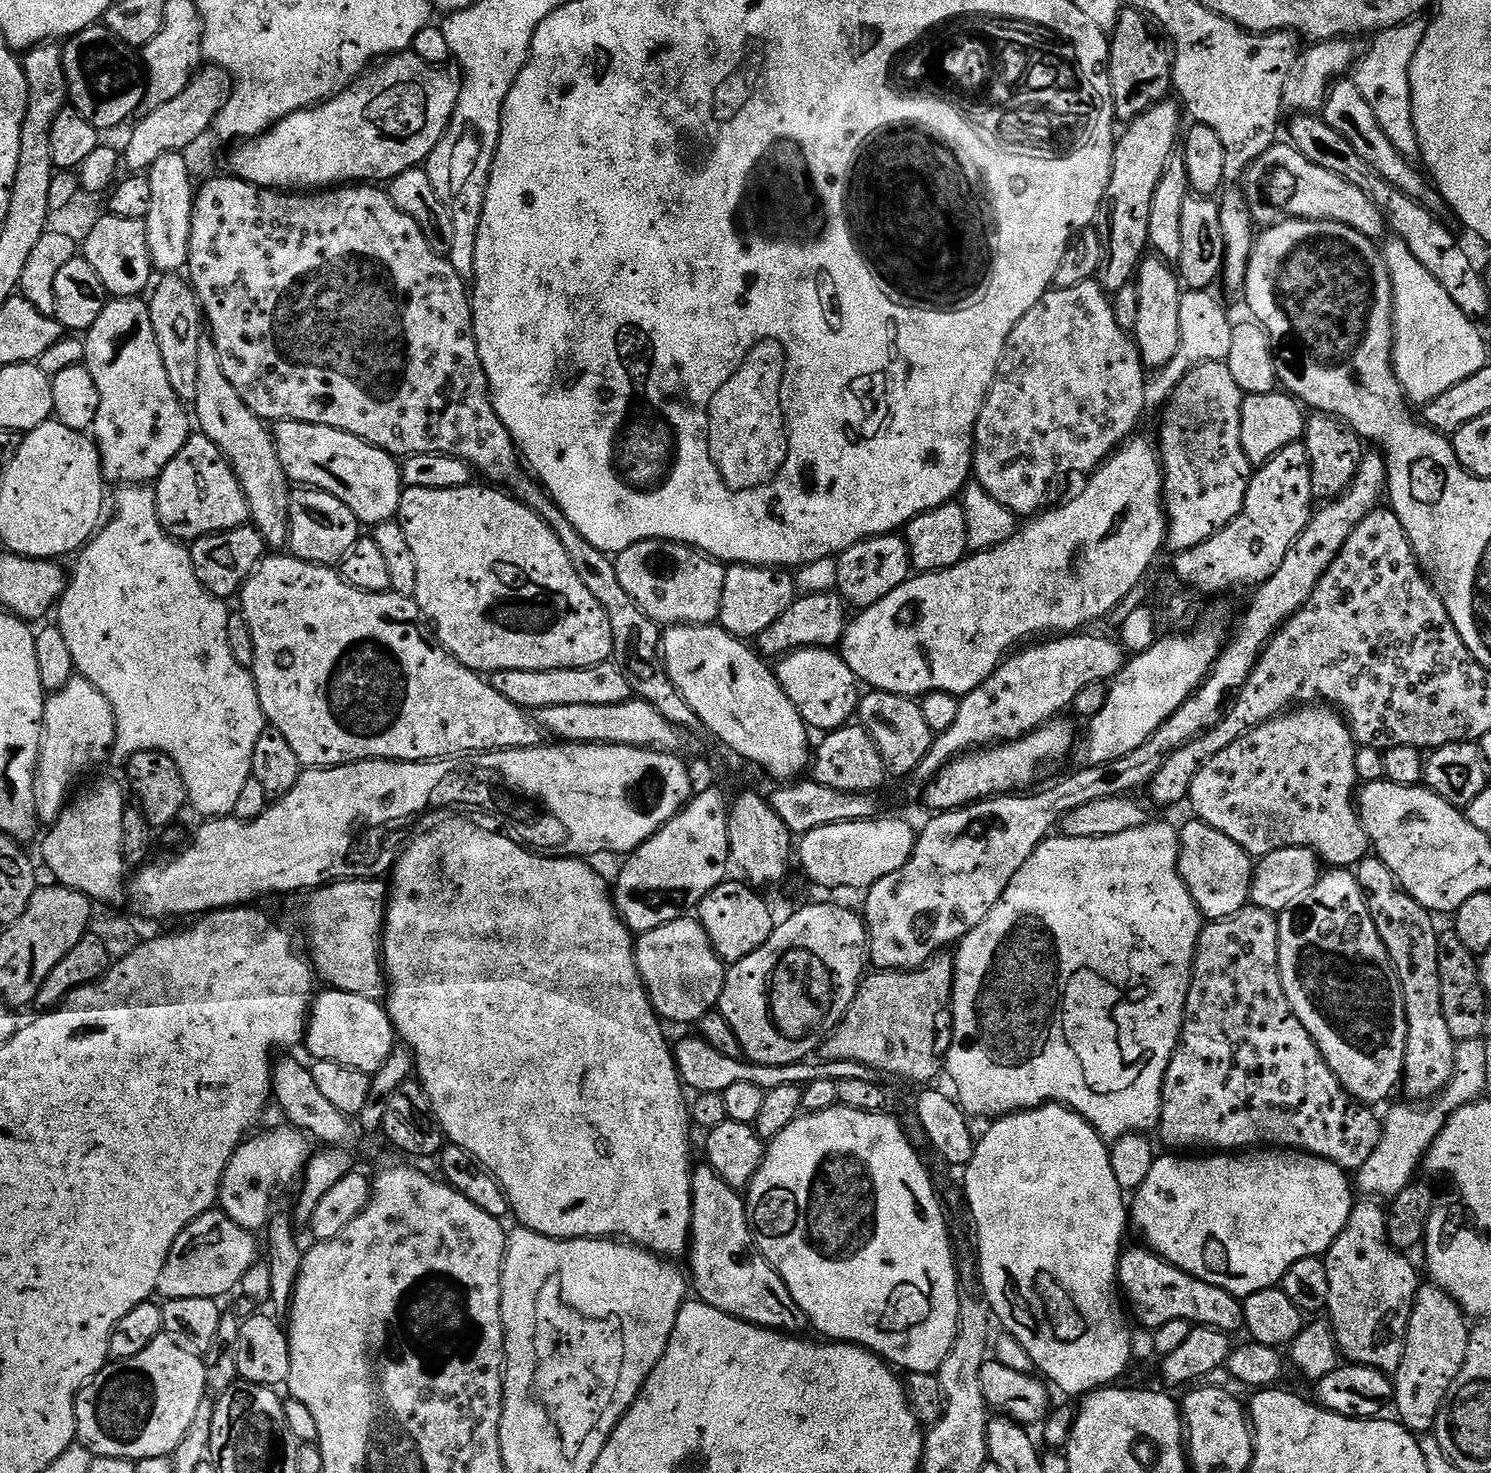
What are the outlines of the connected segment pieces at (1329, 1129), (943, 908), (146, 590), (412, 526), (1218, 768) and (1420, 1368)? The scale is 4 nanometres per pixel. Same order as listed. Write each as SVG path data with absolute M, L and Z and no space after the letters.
M1255 906L1244 908L1238 914L1234 914L1225 920L1214 920L1205 923L1200 929L1200 937L1198 938L1198 946L1196 947L1196 957L1194 958L1194 966L1192 967L1192 981L1190 982L1190 990L1186 998L1186 1010L1184 1011L1184 1029L1180 1032L1180 1045L1174 1050L1174 1054L1170 1058L1170 1066L1166 1070L1166 1078L1162 1086L1162 1106L1160 1107L1160 1123L1158 1125L1158 1133L1160 1132L1160 1140L1165 1144L1168 1150L1211 1150L1216 1154L1232 1154L1237 1150L1252 1150L1257 1146L1275 1146L1285 1150L1295 1150L1298 1152L1309 1152L1311 1156L1317 1156L1323 1160L1329 1160L1338 1165L1339 1168L1345 1170L1360 1169L1364 1162L1370 1158L1370 1154L1374 1153L1374 1148L1378 1146L1382 1120L1376 1117L1371 1107L1367 1104L1361 1104L1355 1100L1350 1093L1345 1090L1338 1082L1335 1074L1330 1070L1330 1066L1326 1066L1326 1058L1322 1058L1322 1054L1318 1050L1318 1046L1314 1042L1314 1038L1310 1038L1310 1034L1306 1030L1306 1026L1302 1026L1302 1022L1298 1022L1298 1018L1294 1014L1294 1010L1290 1006L1290 1002L1286 998L1286 990L1282 990L1282 978L1280 977L1280 967L1278 966L1278 934L1280 933L1280 921L1277 913L1270 910L1262 910Z
M1365 451L1358 474L1353 478L1352 485L1342 493L1337 500L1329 500L1323 506L1317 507L1311 513L1310 519L1304 525L1304 532L1294 542L1294 546L1282 558L1282 566L1278 566L1276 573L1264 584L1255 589L1256 597L1252 605L1244 612L1244 618L1240 625L1235 625L1230 639L1225 643L1224 650L1216 659L1212 667L1212 673L1207 676L1194 690L1194 694L1138 750L1130 750L1126 758L1118 758L1114 762L1105 764L1088 764L1077 772L1069 774L1065 780L1057 782L1053 788L1045 792L1033 791L1031 794L1005 794L993 796L987 800L980 800L977 804L970 804L967 808L955 808L952 812L942 812L933 815L932 821L923 829L919 829L916 838L916 849L912 856L902 866L902 870L894 870L894 874L886 874L871 888L867 889L868 901L862 907L862 915L865 924L868 925L868 954L873 969L885 972L910 972L913 968L922 968L929 960L964 939L964 935L990 910L994 910L994 902L1002 898L1006 886L1010 886L1010 878L1022 866L1026 866L1026 858L1034 854L1034 850L1043 840L1047 840L1052 828L1061 823L1062 817L1072 810L1078 810L1078 806L1086 806L1086 802L1094 802L1097 798L1114 798L1136 794L1136 791L1145 789L1152 783L1154 774L1162 770L1166 758L1178 750L1182 750L1192 740L1197 740L1202 734L1206 734L1223 718L1225 711L1233 699L1240 695L1244 683L1254 670L1258 658L1264 653L1264 647L1272 641L1276 631L1291 618L1295 612L1300 611L1304 604L1314 594L1316 583L1326 574L1326 570L1338 558L1342 546L1356 527L1376 508L1381 507L1386 496L1388 486L1388 462L1379 451Z
M120 486L116 491L116 513L97 531L96 535L84 545L79 553L80 561L76 569L70 572L63 596L58 601L60 620L58 626L62 630L62 638L66 638L66 647L70 649L70 658L74 658L74 666L79 676L89 680L102 693L106 702L114 710L116 719L115 755L127 758L139 752L161 752L174 762L178 762L178 770L182 770L182 780L186 782L188 804L200 815L200 818L230 816L234 813L234 805L242 795L246 782L252 779L252 763L254 762L254 746L258 746L258 738L262 738L266 721L262 702L258 698L256 680L249 669L243 668L234 658L234 650L230 650L228 637L229 605L210 594L198 582L198 574L194 574L194 562L191 551L181 541L166 534L160 525L156 509L156 493L148 486Z
M469 486L466 488L451 488L450 490L418 490L417 488L404 488L400 494L400 511L398 519L402 530L406 530L406 543L410 545L410 550L414 554L414 566L418 569L418 586L416 587L415 602L421 610L423 619L434 629L434 636L439 643L443 644L447 652L458 662L462 662L470 670L481 674L491 674L501 672L502 670L558 670L559 668L589 668L595 664L602 664L612 660L612 635L610 634L610 622L606 618L606 610L602 610L602 606L598 606L598 602L594 598L594 594L590 594L590 590L586 590L586 586L582 586L582 578L578 578L578 573L574 570L574 562L570 562L570 554L566 554L566 549L562 547L562 542L558 542L558 534L554 534L554 530L550 530L550 526L542 519L534 510L527 508L521 500L509 494L504 490L497 490L492 486L484 486L488 488L476 488L477 486Z
M1296 706L1250 730L1238 742L1230 742L1226 750L1214 754L1194 774L1188 800L1195 819L1222 830L1226 838L1238 842L1248 855L1259 858L1274 850L1308 848L1325 865L1348 870L1360 863L1370 852L1368 831L1360 820L1354 801L1358 796L1355 758L1358 751L1352 729L1343 716L1331 706Z
M1421 1283L1416 1305L1410 1314L1406 1350L1394 1374L1395 1415L1409 1432L1428 1434L1435 1429L1436 1415L1448 1387L1454 1378L1458 1378L1462 1362L1466 1362L1469 1331L1470 1320L1462 1309L1437 1284Z

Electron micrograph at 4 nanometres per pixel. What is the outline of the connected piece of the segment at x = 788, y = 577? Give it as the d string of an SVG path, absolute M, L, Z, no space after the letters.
M733 564L726 571L726 586L722 586L722 606L719 627L731 636L738 636L748 642L759 638L766 626L778 622L782 614L792 605L798 593L791 571L783 568L759 568L753 564Z

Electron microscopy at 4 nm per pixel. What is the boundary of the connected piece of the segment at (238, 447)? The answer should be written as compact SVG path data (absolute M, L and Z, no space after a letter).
M208 334L200 339L198 394L194 407L194 420L199 431L206 438L210 438L210 442L214 442L218 450L222 450L240 480L242 490L246 494L251 523L260 531L269 549L283 549L288 542L288 511L292 492L286 470L278 458L276 437L273 429L265 421L259 420L254 410L246 406L246 402L242 402L238 390L230 386L230 378L226 378L220 355L217 354L212 337Z

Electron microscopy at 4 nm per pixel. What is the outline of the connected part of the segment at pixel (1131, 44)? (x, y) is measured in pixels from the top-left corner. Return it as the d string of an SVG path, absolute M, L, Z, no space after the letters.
M1124 8L1115 28L1111 29L1112 49L1108 59L1108 80L1117 121L1127 122L1138 118L1143 112L1150 110L1150 106L1165 99L1172 88L1172 53L1166 47L1165 41L1152 33L1151 27L1153 25L1149 17L1143 12Z

